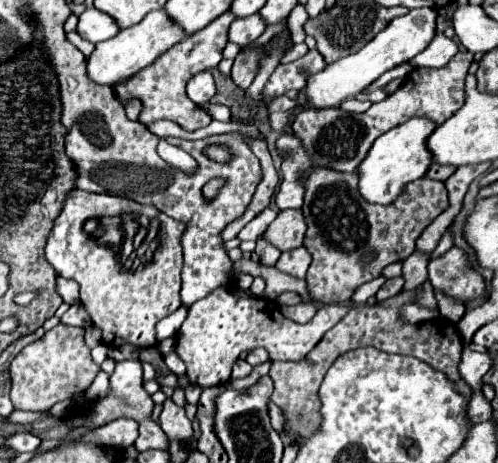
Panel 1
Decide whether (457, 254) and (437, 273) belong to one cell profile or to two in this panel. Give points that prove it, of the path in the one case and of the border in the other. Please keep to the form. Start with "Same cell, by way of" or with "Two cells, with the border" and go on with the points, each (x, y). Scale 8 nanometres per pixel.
Same cell, by way of (444, 261)

